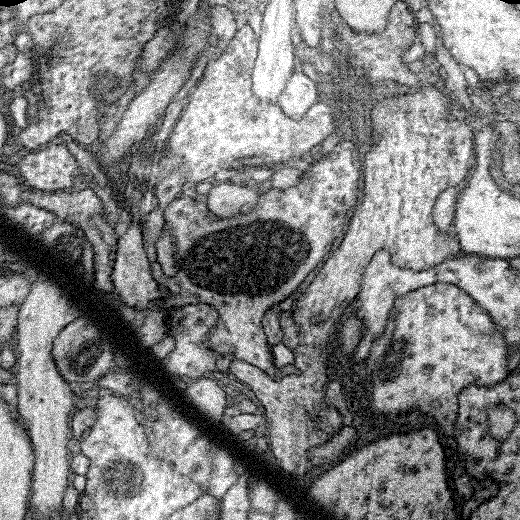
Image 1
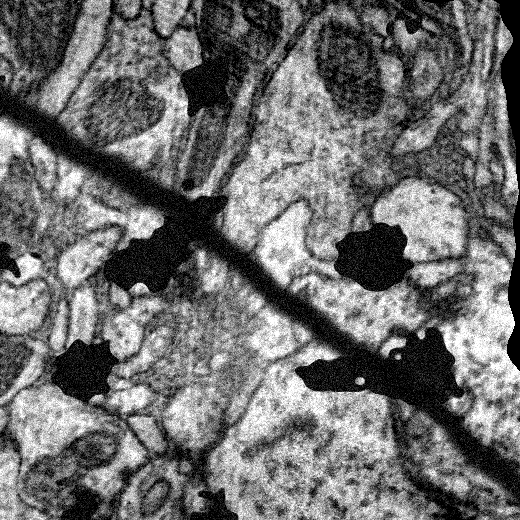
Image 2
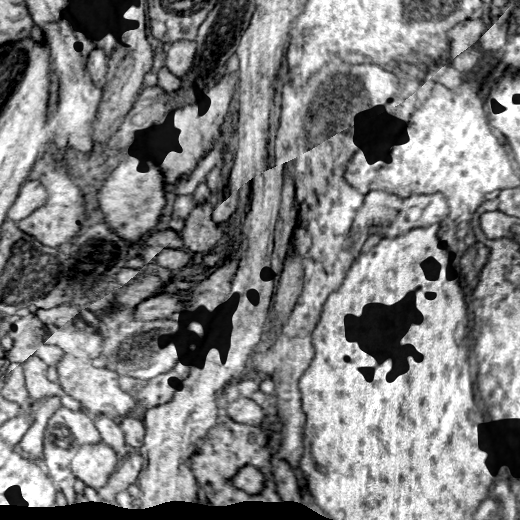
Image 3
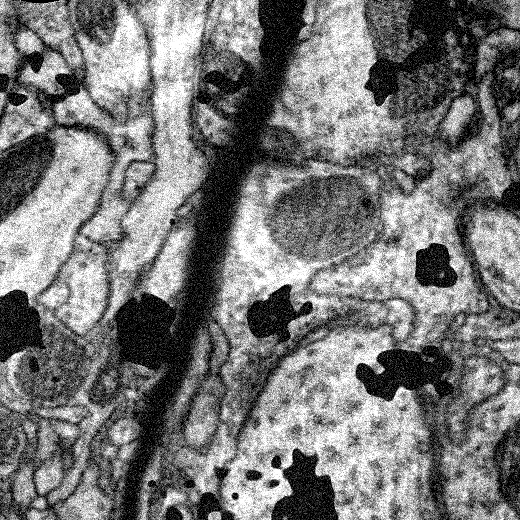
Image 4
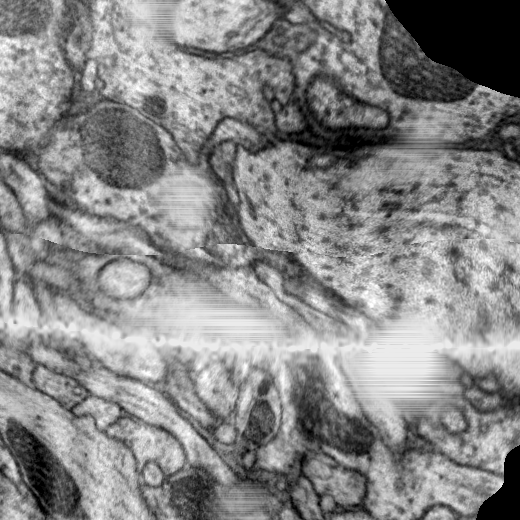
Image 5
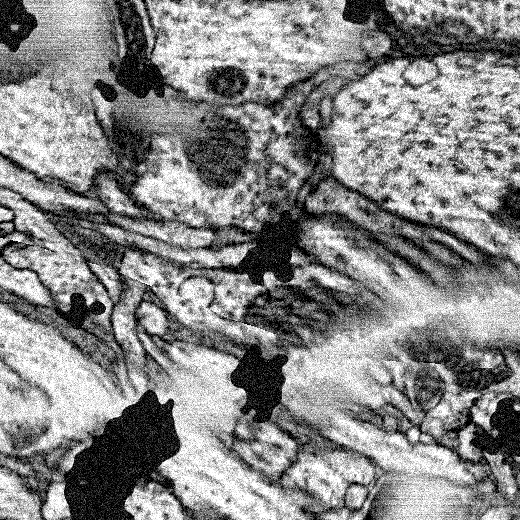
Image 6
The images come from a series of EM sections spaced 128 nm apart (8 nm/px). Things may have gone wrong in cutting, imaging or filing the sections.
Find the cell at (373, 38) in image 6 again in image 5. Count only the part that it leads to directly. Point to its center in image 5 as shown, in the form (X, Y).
(290, 118)

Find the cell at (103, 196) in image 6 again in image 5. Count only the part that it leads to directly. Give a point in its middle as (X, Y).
(30, 190)

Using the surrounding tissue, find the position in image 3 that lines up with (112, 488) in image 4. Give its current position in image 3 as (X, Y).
(124, 362)

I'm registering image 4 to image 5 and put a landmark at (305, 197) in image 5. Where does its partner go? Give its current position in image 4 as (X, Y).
(374, 407)

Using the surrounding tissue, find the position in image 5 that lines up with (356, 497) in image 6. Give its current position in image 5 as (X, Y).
(158, 480)

